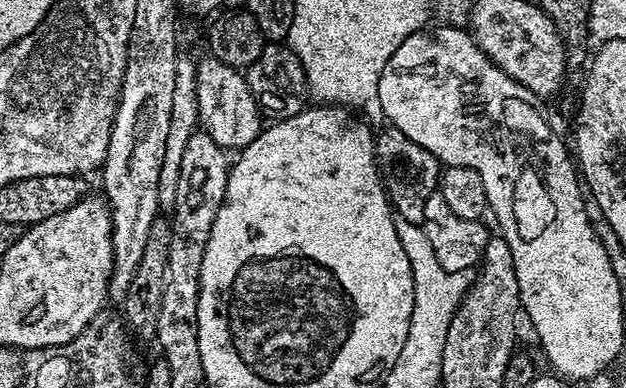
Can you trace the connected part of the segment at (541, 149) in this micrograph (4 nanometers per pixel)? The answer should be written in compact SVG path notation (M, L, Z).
M438 26L435 32L421 32L415 30L411 32L408 38L404 38L404 42L400 42L400 46L396 50L396 54L392 54L392 58L388 58L388 66L384 66L384 74L380 74L380 86L378 87L378 103L377 107L382 108L384 115L390 119L389 123L393 127L400 129L408 138L412 138L412 142L416 142L416 146L420 146L424 150L428 150L443 165L455 168L456 166L464 166L476 170L476 174L480 174L480 182L484 182L484 190L486 191L486 203L489 211L494 212L497 219L496 224L499 229L508 224L526 224L528 228L542 228L542 212L550 208L548 200L554 198L584 198L584 192L578 187L577 182L570 177L570 164L566 160L566 148L561 141L558 140L554 133L552 124L549 124L532 105L529 100L532 99L531 93L526 85L518 83L514 77L509 76L507 72L502 71L481 48L475 44L471 35L462 33L463 29L458 26Z

